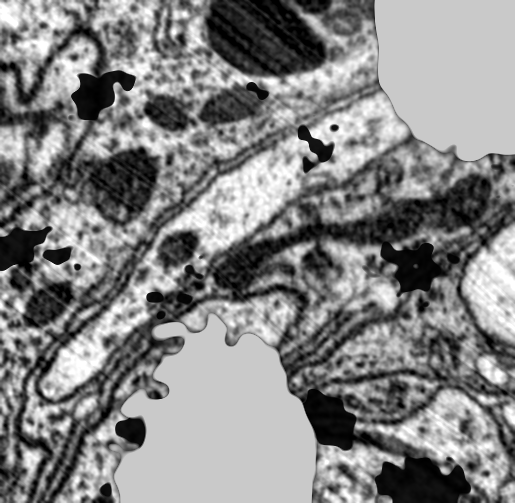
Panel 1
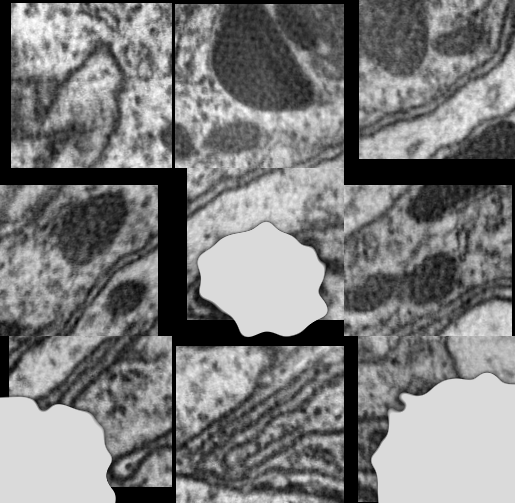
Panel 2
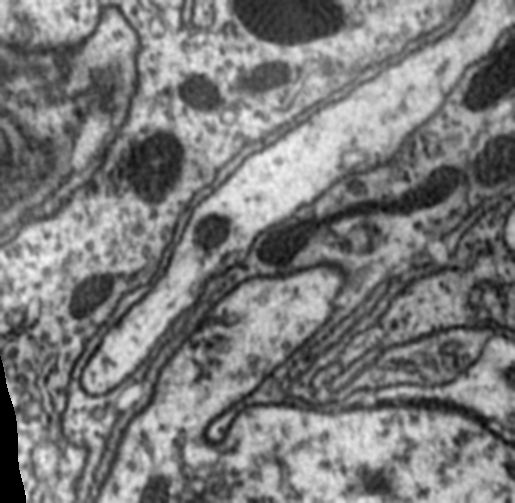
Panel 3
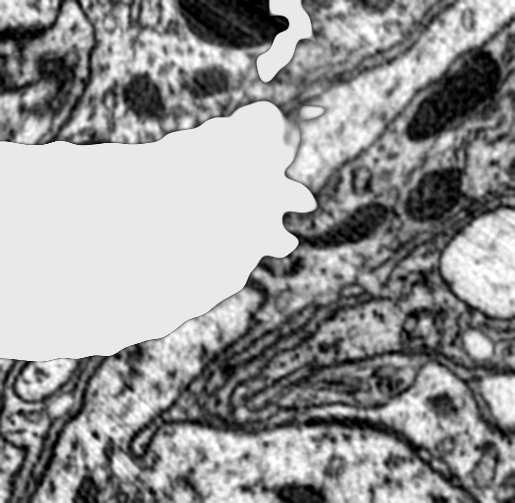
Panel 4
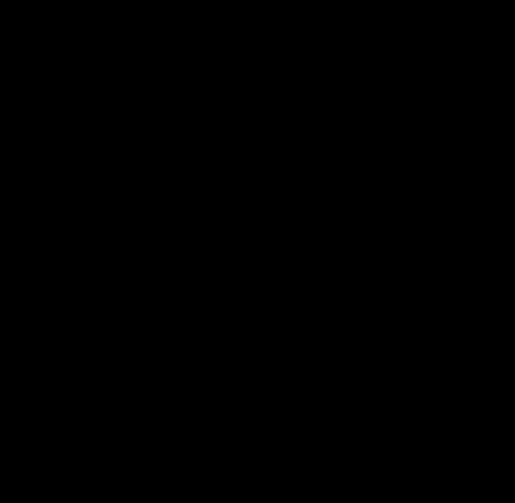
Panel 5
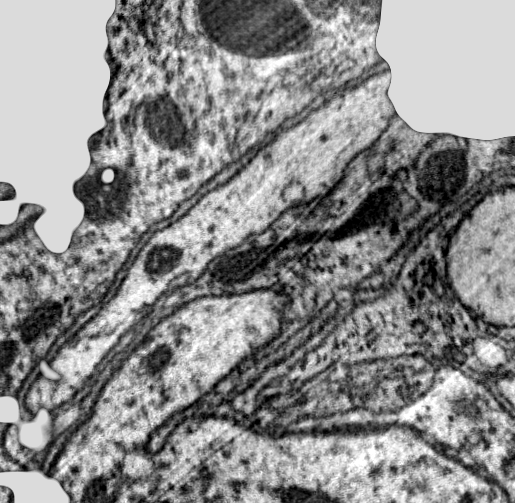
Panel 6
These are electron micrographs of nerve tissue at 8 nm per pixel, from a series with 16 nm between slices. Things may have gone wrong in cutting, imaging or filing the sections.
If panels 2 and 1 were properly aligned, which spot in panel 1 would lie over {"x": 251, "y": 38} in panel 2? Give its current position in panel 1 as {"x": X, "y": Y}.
{"x": 252, "y": 6}

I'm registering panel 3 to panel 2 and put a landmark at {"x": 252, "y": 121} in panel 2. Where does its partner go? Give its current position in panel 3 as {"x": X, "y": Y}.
{"x": 280, "y": 58}

